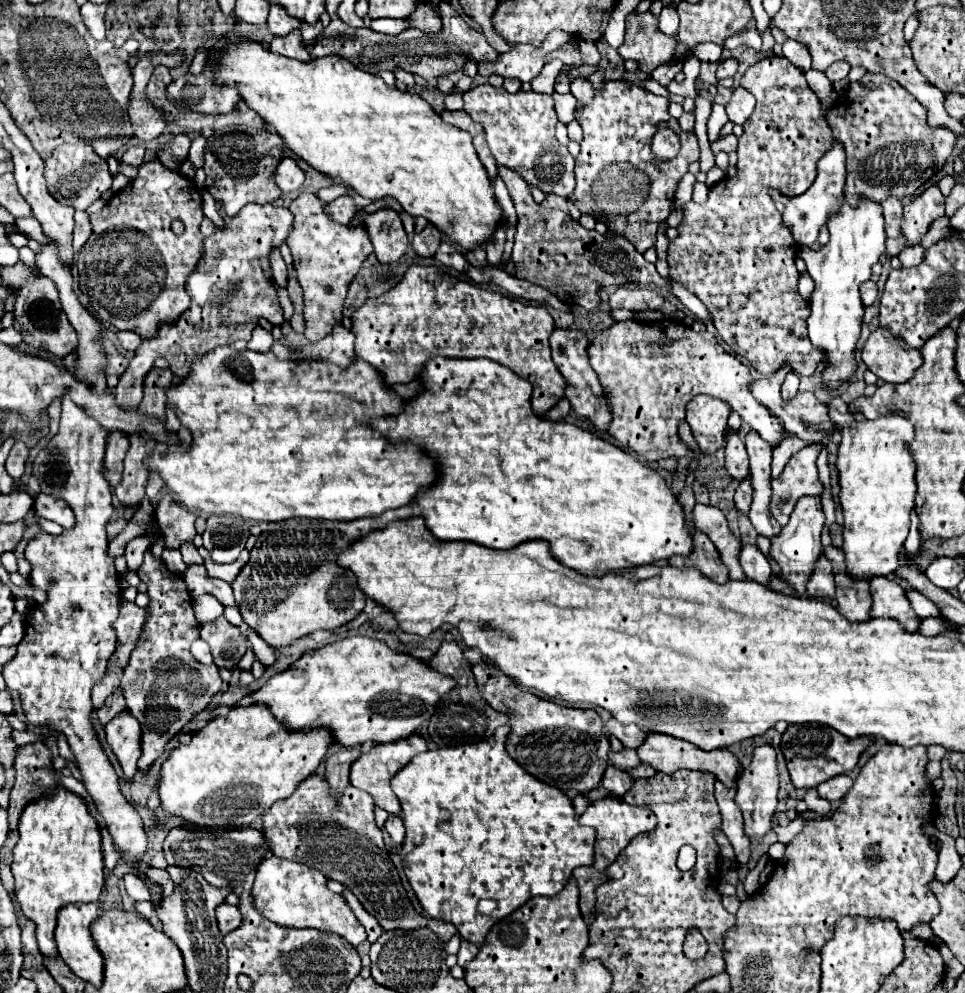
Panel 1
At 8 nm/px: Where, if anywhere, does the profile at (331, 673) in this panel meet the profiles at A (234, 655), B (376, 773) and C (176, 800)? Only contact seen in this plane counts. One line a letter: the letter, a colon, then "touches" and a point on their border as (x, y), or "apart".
A: apart
B: touches (382, 743)
C: touches (289, 728)

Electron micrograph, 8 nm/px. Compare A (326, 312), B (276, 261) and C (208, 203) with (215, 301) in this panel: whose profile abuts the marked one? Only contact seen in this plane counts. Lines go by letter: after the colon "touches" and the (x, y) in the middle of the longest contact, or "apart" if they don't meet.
A: touches (291, 224)
B: touches (268, 260)
C: touches (221, 217)

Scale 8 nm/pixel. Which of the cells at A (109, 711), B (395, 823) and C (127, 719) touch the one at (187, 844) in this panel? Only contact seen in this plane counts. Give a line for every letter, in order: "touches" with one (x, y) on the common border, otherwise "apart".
A: apart
B: apart
C: apart

